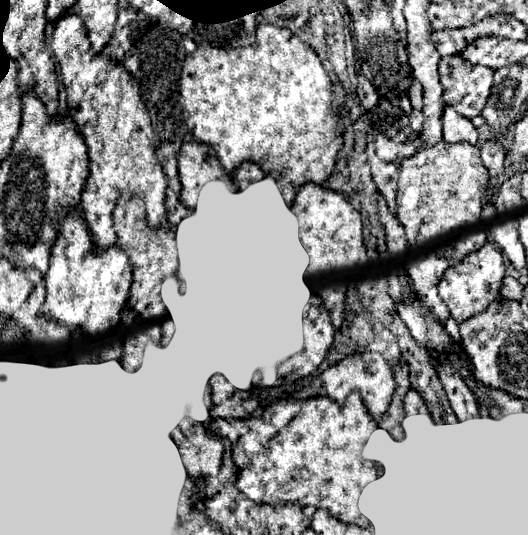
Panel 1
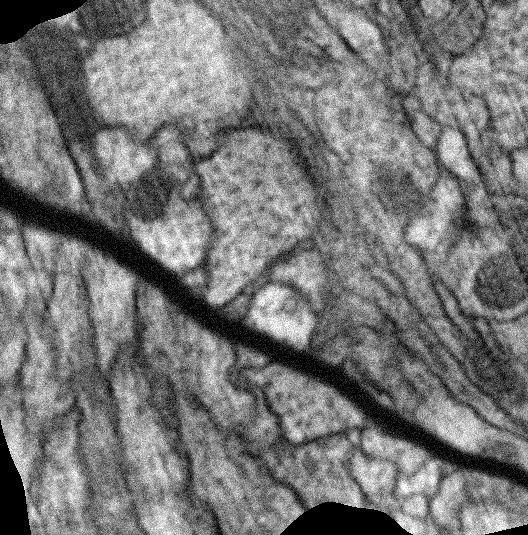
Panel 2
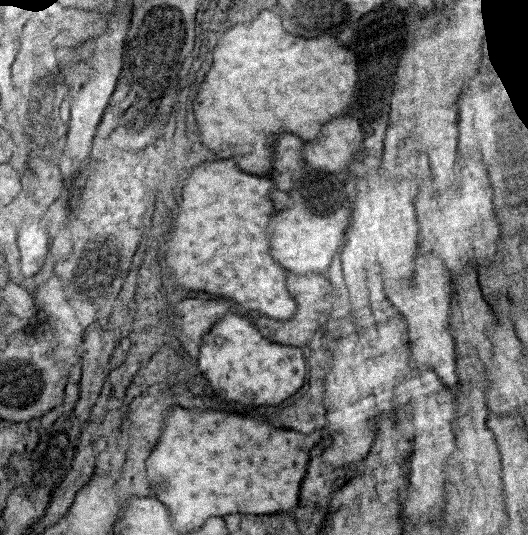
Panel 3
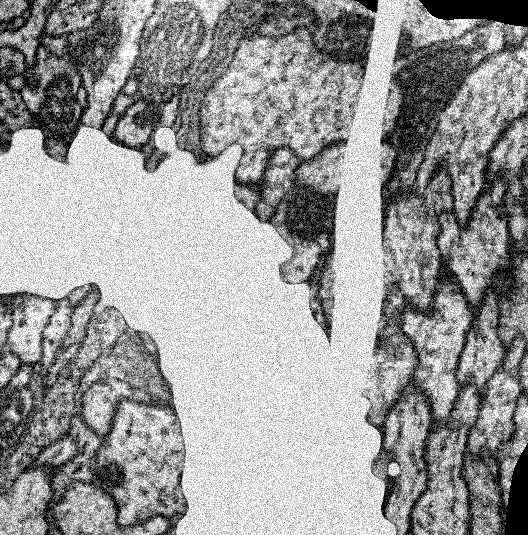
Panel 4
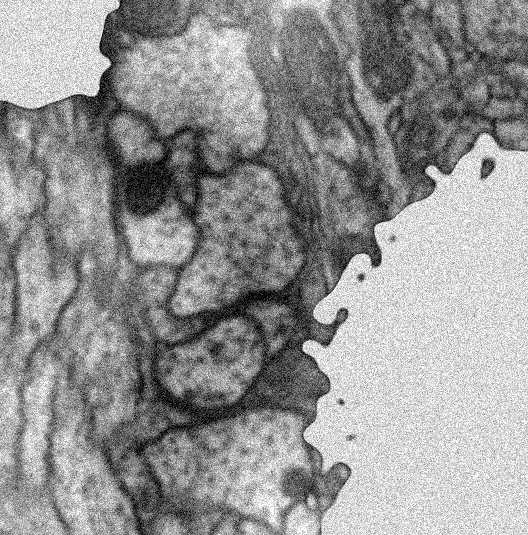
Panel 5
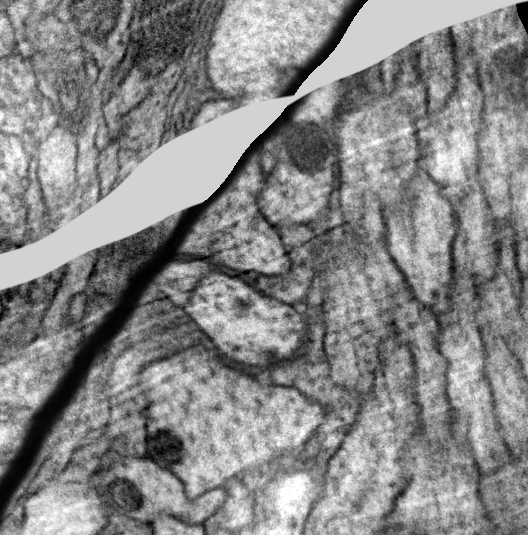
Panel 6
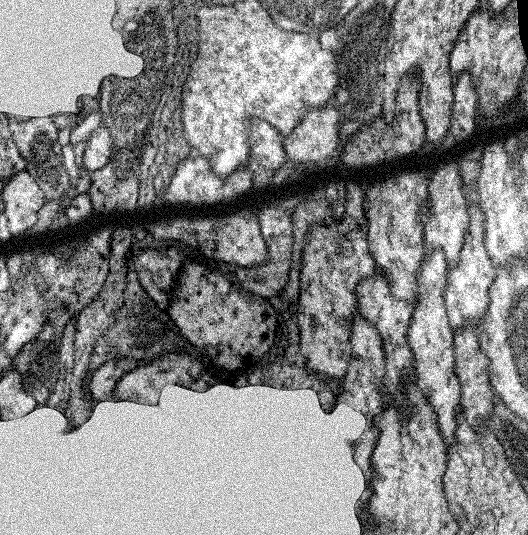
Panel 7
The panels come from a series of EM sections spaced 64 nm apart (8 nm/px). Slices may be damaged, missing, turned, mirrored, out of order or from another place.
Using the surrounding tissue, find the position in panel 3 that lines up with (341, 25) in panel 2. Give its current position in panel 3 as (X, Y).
(104, 95)

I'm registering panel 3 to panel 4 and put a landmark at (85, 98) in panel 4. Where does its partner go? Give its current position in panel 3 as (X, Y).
(69, 117)

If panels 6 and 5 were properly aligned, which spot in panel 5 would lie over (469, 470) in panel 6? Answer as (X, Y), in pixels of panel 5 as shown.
(2, 490)

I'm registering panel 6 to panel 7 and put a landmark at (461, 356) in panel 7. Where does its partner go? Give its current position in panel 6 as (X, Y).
(489, 358)

